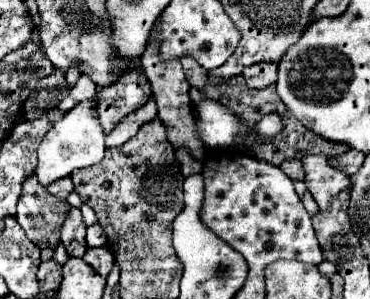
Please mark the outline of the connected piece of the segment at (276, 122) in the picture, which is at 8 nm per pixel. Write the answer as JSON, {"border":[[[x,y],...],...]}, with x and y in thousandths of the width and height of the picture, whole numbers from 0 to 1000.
{"border":[[[727,378],[727,385],[716,385],[716,391],[705,398],[705,411],[689,425],[689,438],[695,438],[695,458],[711,465],[711,458],[738,458],[738,452],[749,452],[749,445],[759,438],[759,425],[765,425],[759,391],[754,391],[749,378]]]}

